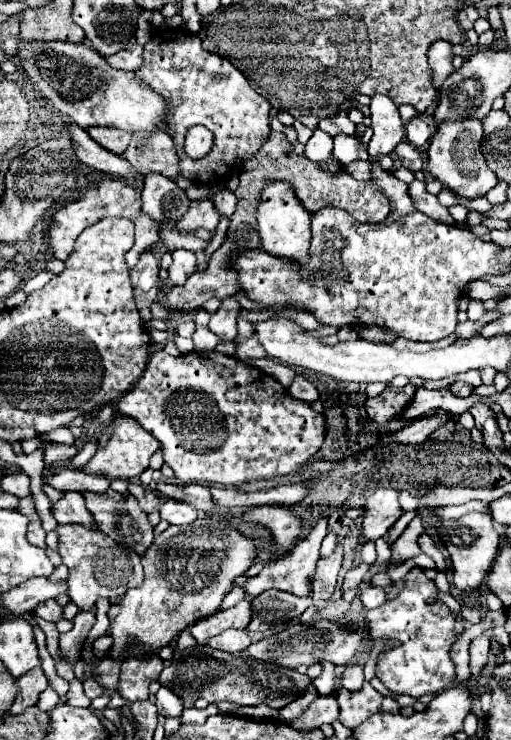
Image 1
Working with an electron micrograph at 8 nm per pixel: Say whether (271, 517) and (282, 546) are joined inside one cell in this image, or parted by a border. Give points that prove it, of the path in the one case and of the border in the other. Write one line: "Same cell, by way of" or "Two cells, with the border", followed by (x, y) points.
Same cell, by way of (280, 532)

